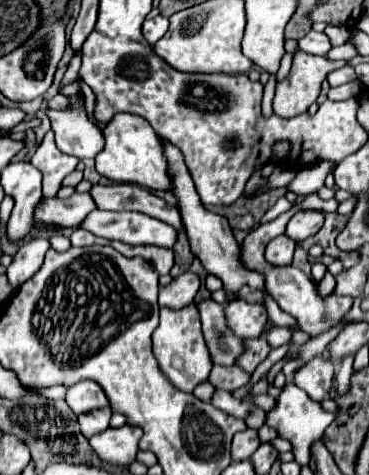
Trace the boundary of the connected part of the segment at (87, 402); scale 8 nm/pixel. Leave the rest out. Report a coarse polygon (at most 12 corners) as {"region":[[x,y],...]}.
{"region":[[81,380],[67,388],[65,400],[75,414],[109,404],[97,382]]}

